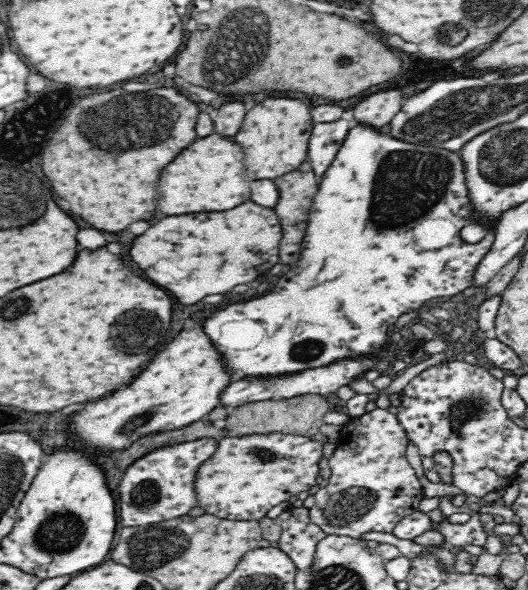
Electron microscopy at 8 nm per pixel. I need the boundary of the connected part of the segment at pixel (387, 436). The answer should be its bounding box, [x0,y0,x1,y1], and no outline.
[310,407,425,538]

